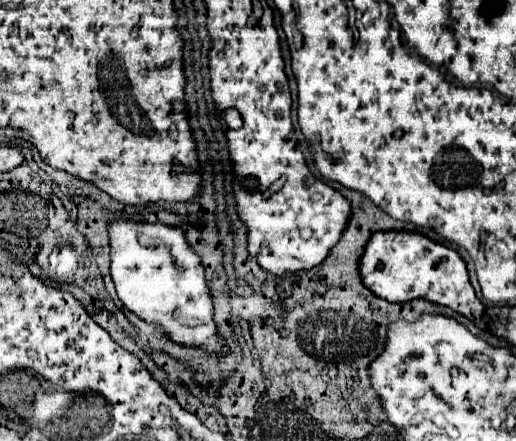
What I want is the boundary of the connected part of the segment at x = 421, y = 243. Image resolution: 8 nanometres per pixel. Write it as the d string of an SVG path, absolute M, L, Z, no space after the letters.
M377 232L361 258L361 280L363 284L379 298L389 302L411 302L413 298L423 298L433 304L447 306L455 312L461 312L461 302L473 302L473 314L479 318L485 306L477 300L475 290L469 282L467 266L463 258L443 244L429 240L419 232Z

